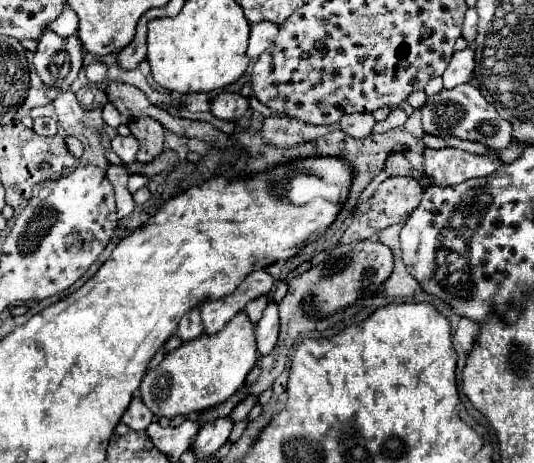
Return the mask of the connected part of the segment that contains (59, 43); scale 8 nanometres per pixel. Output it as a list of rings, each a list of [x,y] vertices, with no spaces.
[[[48,30],[38,42],[34,68],[44,86],[68,90],[82,68],[82,44],[76,36],[60,38]]]

